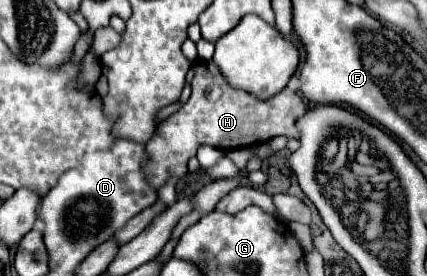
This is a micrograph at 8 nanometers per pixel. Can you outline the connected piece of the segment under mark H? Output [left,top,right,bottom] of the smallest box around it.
[145,59,307,187]

